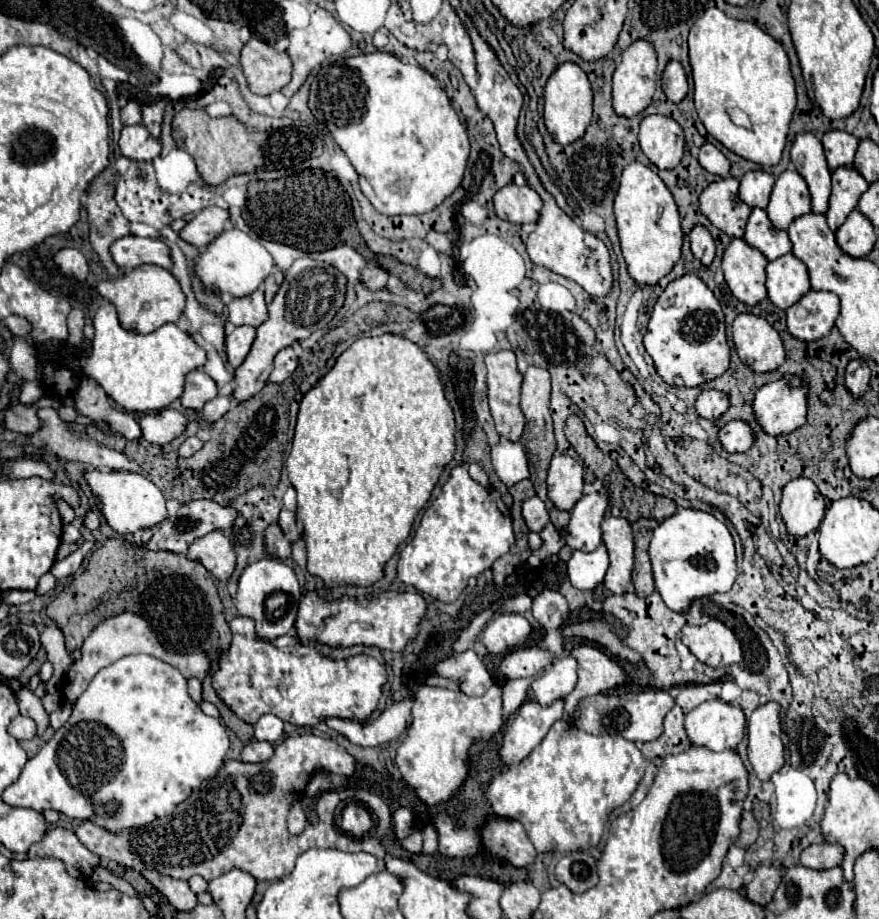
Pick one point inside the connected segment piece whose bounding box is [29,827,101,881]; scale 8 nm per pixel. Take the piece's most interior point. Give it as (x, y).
(59, 843)

